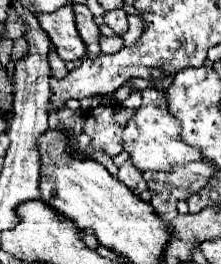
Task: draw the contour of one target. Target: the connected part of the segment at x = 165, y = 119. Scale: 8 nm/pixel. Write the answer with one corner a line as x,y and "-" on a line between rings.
146,88
142,90
142,106
136,110
132,120
124,128
124,150
130,154
130,160
140,172
146,172
146,170
170,172
170,168
176,164
202,160
202,152
198,152
194,146
188,146
180,138
178,128
180,128
178,120
174,120
174,116
170,116
166,110
164,92

